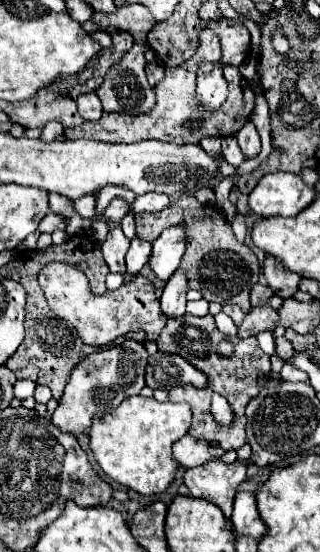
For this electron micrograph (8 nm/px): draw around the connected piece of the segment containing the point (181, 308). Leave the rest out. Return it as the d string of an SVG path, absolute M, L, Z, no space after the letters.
M175 270L161 294L161 310L165 312L167 318L175 318L185 312L187 290L189 290L189 286L187 286L185 270Z

